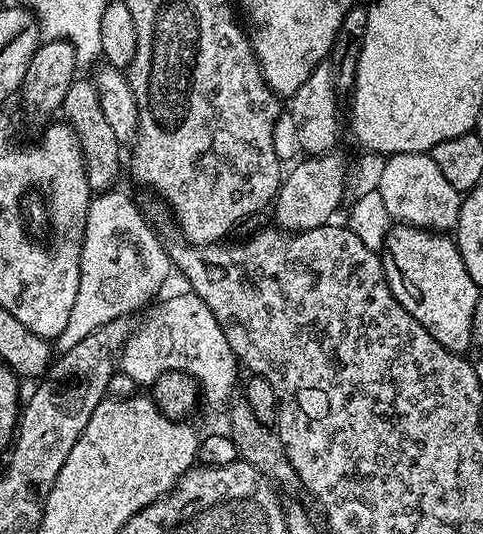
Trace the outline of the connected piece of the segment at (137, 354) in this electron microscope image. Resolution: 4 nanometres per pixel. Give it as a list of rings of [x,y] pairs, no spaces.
[[[184,290],[182,294],[176,294],[166,300],[157,301],[152,314],[145,320],[144,326],[139,325],[130,338],[125,342],[125,348],[119,353],[119,369],[138,384],[153,385],[154,381],[165,371],[182,371],[193,377],[199,385],[199,393],[203,403],[212,410],[225,411],[234,400],[238,380],[240,363],[228,345],[216,316],[212,310],[204,304],[204,300],[196,296],[194,291]]]

